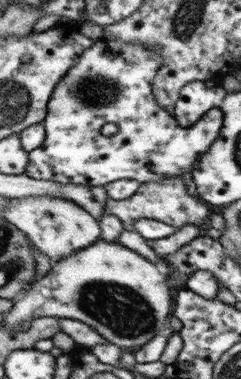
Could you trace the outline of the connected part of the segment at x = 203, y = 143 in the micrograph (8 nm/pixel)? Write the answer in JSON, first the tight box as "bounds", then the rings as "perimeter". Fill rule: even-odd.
{"bounds":[24,40,222,186],"perimeter":[[[97,40],[89,49],[86,49],[78,60],[61,76],[57,82],[56,88],[51,94],[50,100],[47,104],[47,117],[42,122],[46,132],[44,143],[38,148],[29,152],[29,165],[25,168],[24,173],[29,177],[37,180],[58,182],[61,184],[74,185],[91,185],[91,186],[105,186],[107,183],[115,182],[121,179],[136,180],[141,184],[147,184],[151,181],[164,181],[170,178],[182,177],[185,171],[191,171],[198,163],[198,160],[209,150],[209,147],[218,137],[219,131],[222,127],[222,114],[217,108],[209,110],[205,116],[199,121],[195,122],[192,127],[183,129],[176,120],[160,106],[155,99],[152,92],[152,81],[156,76],[158,69],[164,64],[164,59],[160,56],[157,50],[148,50],[145,46],[139,45],[135,42],[116,42],[111,43],[110,40]],[[106,123],[115,123],[117,126],[117,133],[111,137],[104,137],[101,133],[103,126]]]}

